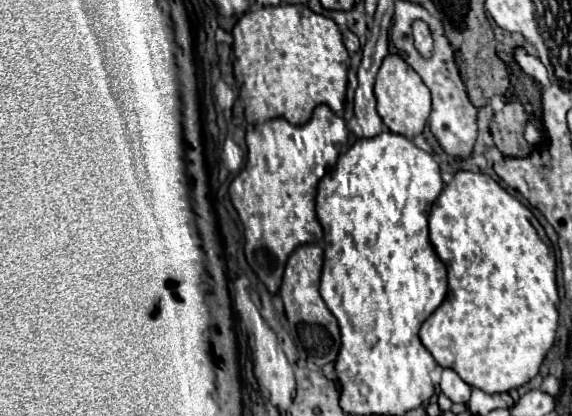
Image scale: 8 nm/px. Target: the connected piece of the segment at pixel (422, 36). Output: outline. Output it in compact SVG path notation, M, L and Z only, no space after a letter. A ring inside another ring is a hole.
M416 20L412 24L412 34L414 34L414 46L420 52L420 56L424 56L424 58L432 56L434 40L432 40L432 30L428 28L428 24L422 20Z

